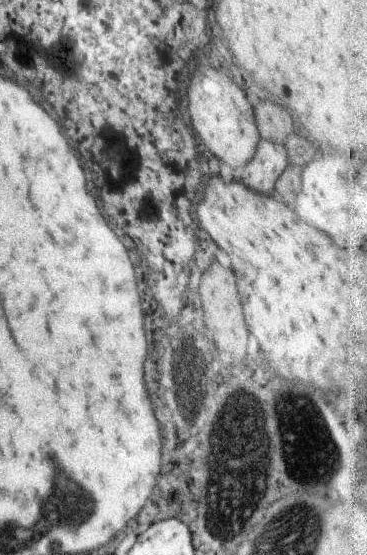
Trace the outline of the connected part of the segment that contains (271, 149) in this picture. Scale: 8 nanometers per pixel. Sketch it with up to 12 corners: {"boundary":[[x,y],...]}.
{"boundary":[[261,139],[243,186],[273,194],[290,165],[285,145]]}

